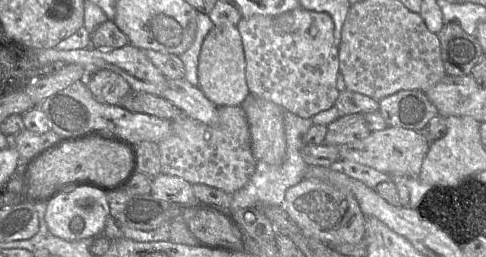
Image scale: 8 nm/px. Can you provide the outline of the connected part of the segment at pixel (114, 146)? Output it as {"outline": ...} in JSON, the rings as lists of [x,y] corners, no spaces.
{"outline":[[[90,136],[63,144],[37,160],[30,169],[29,187],[38,187],[42,193],[67,181],[89,178],[103,184],[116,184],[123,179],[134,166],[132,148],[114,138]]]}

